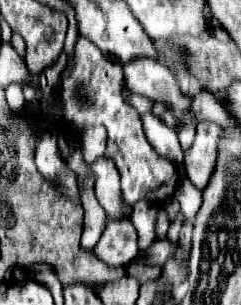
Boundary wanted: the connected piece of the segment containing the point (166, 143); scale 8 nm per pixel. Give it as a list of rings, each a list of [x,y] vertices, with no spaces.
[[[145,113],[141,119],[143,119],[143,125],[145,125],[145,137],[151,143],[151,147],[161,157],[179,165],[183,161],[183,151],[181,151],[177,133],[171,127],[167,127],[163,123],[163,119],[155,117],[153,113]]]

